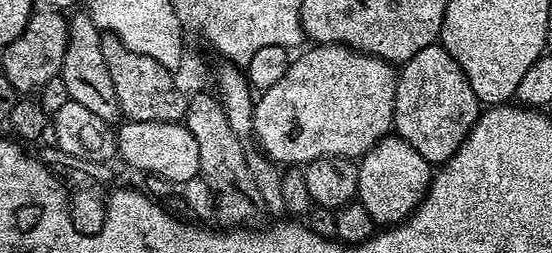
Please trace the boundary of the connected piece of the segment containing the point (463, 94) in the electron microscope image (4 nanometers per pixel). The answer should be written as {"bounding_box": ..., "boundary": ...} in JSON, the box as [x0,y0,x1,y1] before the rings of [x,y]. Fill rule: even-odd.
{"bounding_box":[393,44,482,164],"boundary":[[[434,44],[423,48],[423,52],[415,52],[415,56],[400,67],[395,88],[393,130],[396,137],[411,144],[411,148],[430,164],[446,162],[460,148],[482,109],[475,92],[471,92],[463,68],[459,68],[444,46]]]}

